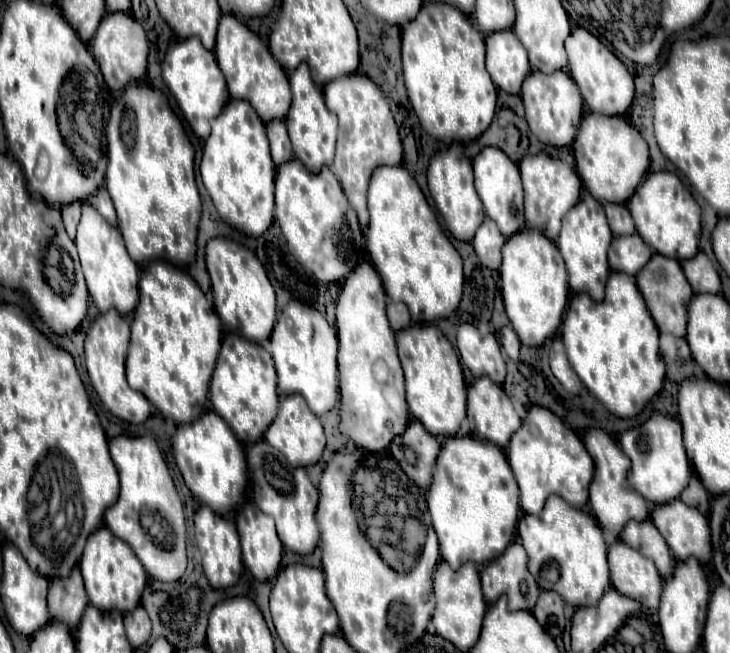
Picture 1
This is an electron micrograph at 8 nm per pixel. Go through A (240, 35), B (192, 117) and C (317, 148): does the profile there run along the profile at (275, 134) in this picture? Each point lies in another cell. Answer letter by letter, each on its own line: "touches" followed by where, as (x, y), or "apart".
A: touches (274, 120)
B: apart
C: touches (288, 137)

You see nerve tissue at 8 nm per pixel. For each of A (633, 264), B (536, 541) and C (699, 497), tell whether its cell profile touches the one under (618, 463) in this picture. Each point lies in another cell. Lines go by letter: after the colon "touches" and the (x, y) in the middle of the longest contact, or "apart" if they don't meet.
A: apart
B: touches (595, 518)
C: apart

